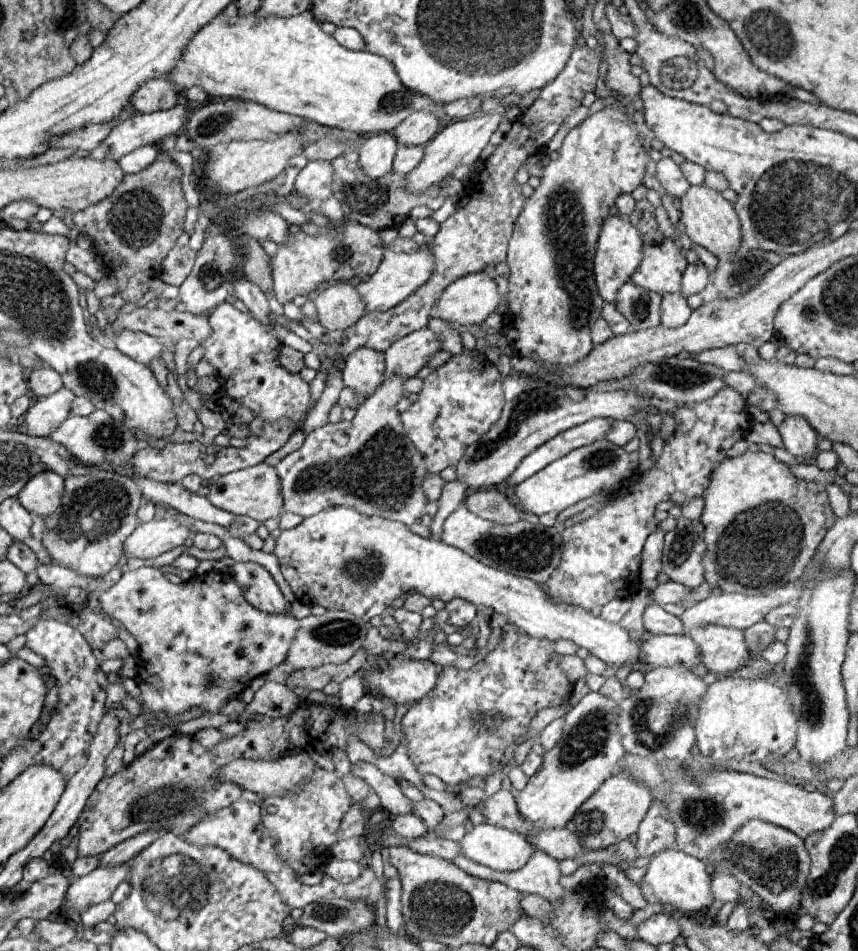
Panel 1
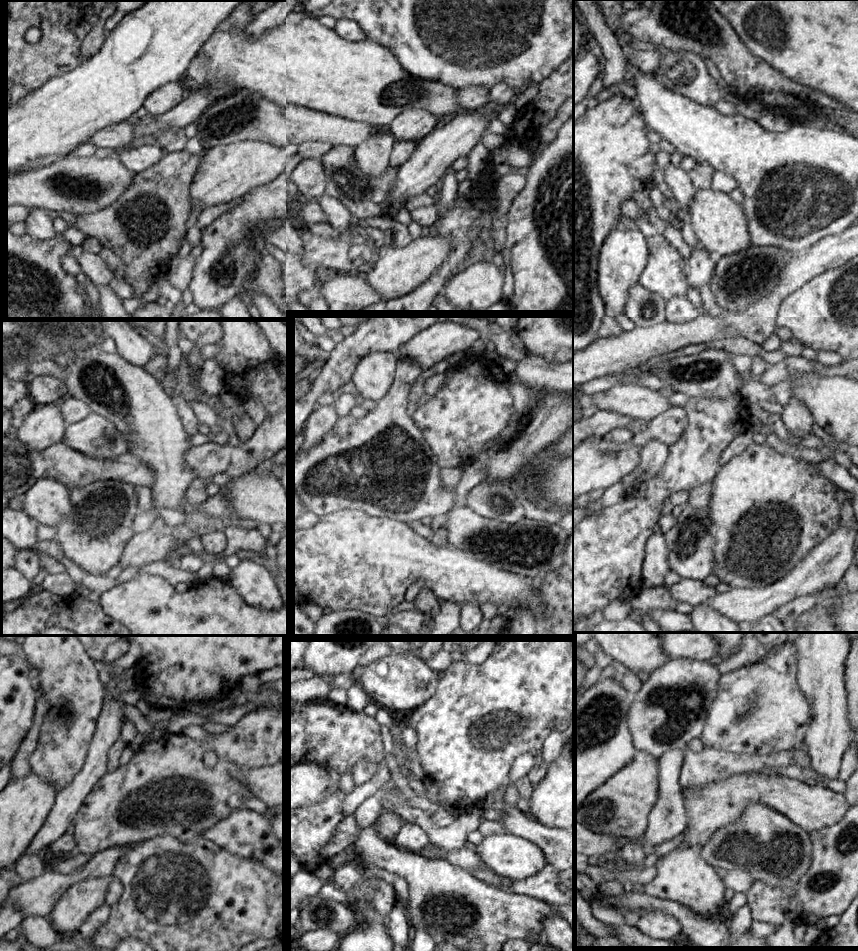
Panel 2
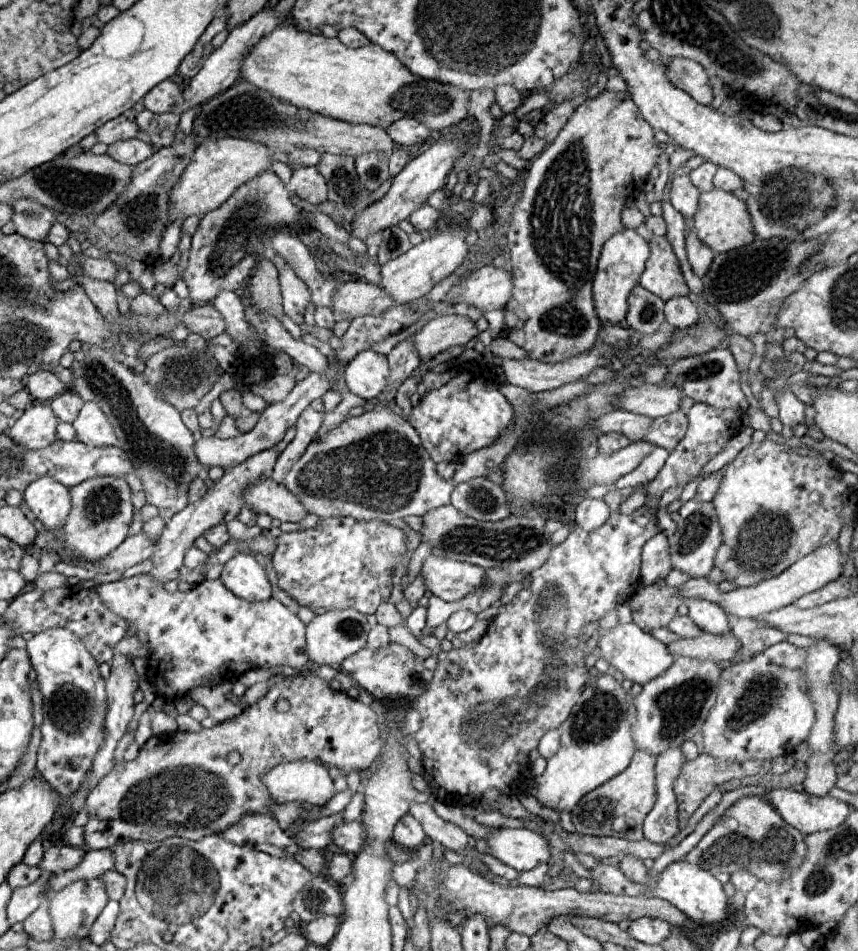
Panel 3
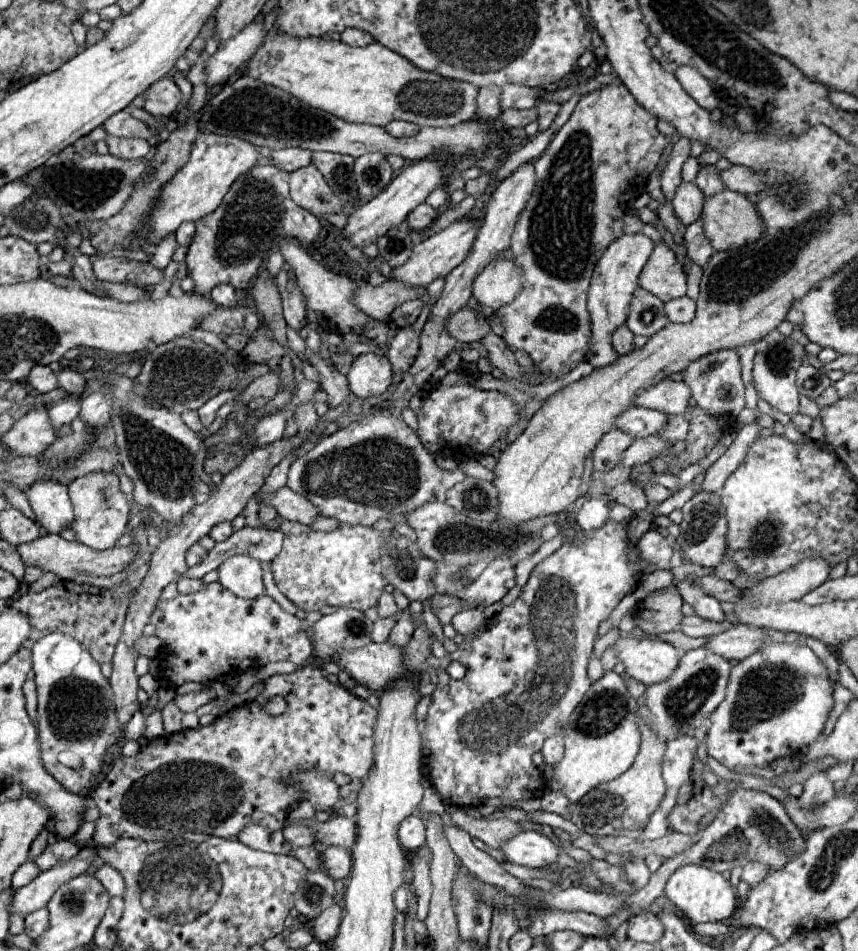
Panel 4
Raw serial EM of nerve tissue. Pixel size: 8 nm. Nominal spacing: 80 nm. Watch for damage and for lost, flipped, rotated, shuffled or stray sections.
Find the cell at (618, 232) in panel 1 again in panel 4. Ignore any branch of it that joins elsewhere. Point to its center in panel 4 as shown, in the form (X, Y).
(617, 275)

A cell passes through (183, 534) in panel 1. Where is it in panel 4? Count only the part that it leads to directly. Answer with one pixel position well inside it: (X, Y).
(66, 559)

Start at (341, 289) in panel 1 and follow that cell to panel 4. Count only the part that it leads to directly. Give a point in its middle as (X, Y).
(378, 302)

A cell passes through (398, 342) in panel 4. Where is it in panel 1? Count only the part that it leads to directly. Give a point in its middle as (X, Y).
(368, 463)

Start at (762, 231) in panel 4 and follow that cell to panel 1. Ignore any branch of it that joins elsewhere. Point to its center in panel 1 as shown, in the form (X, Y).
(709, 219)

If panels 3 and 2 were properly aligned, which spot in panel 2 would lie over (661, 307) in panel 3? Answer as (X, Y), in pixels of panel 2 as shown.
(664, 308)

